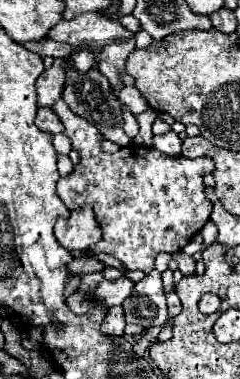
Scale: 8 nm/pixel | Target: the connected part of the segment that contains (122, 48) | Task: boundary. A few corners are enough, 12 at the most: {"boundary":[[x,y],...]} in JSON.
{"boundary":[[135,41],[109,43],[97,55],[97,69],[111,93],[123,89],[121,73]]}

